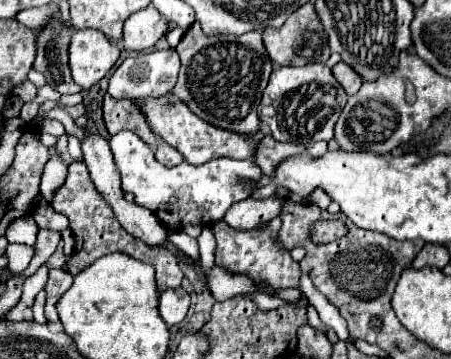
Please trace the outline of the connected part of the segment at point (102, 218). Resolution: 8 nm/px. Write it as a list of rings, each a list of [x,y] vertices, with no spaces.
[[[71,163],[69,165],[69,175],[67,175],[67,181],[65,185],[57,191],[55,199],[53,199],[53,209],[57,213],[63,213],[67,219],[69,219],[69,227],[73,229],[75,233],[75,251],[73,255],[67,259],[67,271],[71,275],[77,275],[81,273],[85,267],[89,267],[93,261],[97,261],[99,257],[103,255],[109,255],[109,253],[115,253],[115,251],[121,251],[133,259],[139,259],[143,263],[149,263],[155,267],[157,271],[157,289],[159,291],[165,291],[169,287],[181,287],[181,279],[183,279],[183,273],[179,269],[179,263],[177,263],[177,257],[173,253],[169,253],[167,249],[153,249],[153,247],[147,247],[143,241],[131,237],[121,225],[119,221],[115,219],[113,215],[113,209],[109,207],[109,203],[101,197],[101,193],[95,189],[89,173],[87,173],[87,167],[83,163]]]

